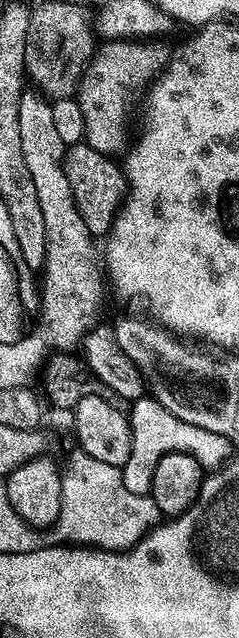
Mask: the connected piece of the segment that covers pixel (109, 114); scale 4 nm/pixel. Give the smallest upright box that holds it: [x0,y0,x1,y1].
[75,39,171,155]

